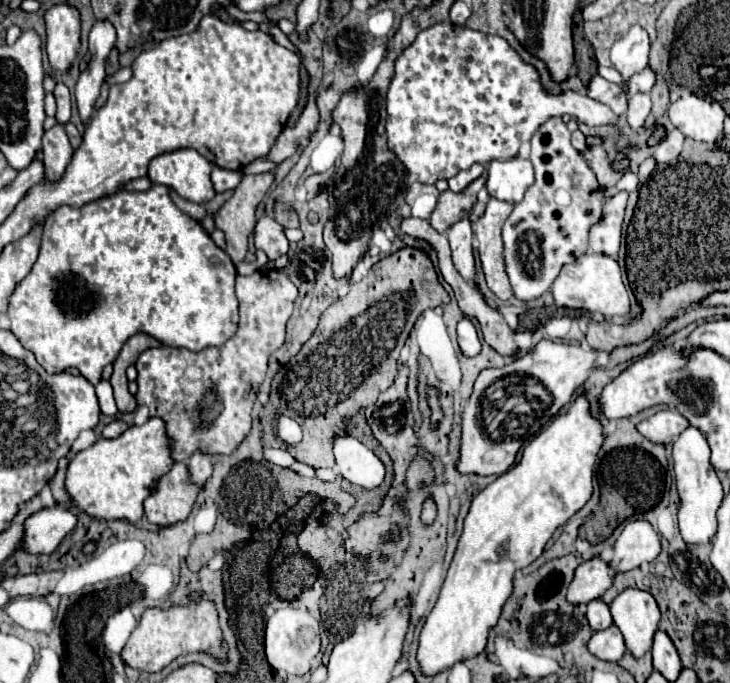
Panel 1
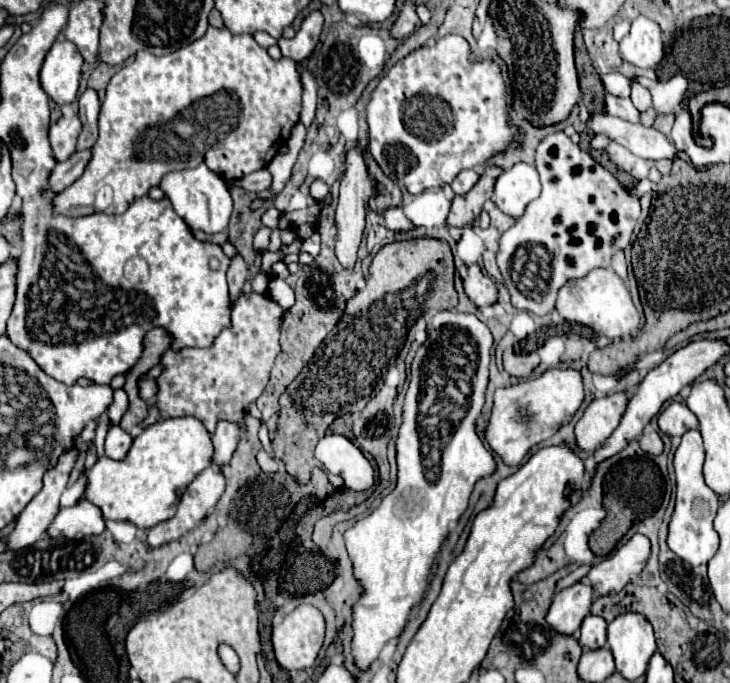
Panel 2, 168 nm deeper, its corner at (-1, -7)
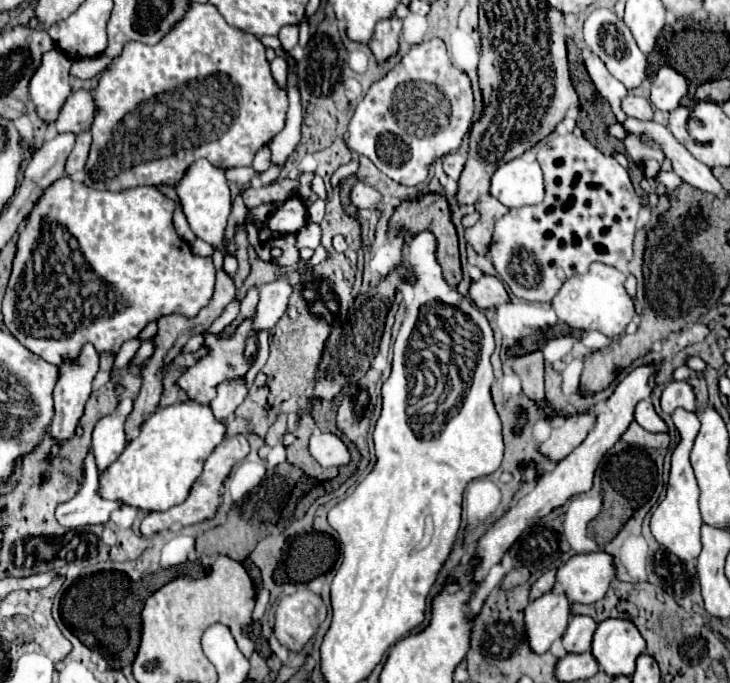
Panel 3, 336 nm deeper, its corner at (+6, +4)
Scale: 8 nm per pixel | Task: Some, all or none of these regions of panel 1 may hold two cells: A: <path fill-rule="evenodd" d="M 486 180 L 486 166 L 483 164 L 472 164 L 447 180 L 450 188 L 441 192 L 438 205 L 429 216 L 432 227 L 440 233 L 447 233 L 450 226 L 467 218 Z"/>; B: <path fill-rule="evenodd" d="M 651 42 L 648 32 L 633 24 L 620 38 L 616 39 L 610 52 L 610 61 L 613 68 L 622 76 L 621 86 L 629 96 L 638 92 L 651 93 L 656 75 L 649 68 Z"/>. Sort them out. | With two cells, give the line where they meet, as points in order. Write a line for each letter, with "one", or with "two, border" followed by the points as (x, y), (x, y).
A: two, border (485, 174), (479, 175), (460, 191), (449, 189)
B: two, border (648, 67), (634, 73), (627, 80), (626, 89)

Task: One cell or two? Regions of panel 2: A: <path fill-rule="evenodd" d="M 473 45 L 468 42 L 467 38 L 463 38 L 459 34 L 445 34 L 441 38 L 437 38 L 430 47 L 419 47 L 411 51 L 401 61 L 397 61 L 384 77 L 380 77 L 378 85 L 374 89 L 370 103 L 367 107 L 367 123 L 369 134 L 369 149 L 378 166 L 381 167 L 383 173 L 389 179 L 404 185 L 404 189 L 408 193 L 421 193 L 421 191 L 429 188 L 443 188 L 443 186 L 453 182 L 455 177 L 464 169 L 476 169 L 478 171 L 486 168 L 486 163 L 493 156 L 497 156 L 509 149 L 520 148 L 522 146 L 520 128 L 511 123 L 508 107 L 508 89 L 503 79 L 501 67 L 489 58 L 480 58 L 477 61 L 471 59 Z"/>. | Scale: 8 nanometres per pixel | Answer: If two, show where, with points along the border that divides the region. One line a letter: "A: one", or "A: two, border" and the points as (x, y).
A: one

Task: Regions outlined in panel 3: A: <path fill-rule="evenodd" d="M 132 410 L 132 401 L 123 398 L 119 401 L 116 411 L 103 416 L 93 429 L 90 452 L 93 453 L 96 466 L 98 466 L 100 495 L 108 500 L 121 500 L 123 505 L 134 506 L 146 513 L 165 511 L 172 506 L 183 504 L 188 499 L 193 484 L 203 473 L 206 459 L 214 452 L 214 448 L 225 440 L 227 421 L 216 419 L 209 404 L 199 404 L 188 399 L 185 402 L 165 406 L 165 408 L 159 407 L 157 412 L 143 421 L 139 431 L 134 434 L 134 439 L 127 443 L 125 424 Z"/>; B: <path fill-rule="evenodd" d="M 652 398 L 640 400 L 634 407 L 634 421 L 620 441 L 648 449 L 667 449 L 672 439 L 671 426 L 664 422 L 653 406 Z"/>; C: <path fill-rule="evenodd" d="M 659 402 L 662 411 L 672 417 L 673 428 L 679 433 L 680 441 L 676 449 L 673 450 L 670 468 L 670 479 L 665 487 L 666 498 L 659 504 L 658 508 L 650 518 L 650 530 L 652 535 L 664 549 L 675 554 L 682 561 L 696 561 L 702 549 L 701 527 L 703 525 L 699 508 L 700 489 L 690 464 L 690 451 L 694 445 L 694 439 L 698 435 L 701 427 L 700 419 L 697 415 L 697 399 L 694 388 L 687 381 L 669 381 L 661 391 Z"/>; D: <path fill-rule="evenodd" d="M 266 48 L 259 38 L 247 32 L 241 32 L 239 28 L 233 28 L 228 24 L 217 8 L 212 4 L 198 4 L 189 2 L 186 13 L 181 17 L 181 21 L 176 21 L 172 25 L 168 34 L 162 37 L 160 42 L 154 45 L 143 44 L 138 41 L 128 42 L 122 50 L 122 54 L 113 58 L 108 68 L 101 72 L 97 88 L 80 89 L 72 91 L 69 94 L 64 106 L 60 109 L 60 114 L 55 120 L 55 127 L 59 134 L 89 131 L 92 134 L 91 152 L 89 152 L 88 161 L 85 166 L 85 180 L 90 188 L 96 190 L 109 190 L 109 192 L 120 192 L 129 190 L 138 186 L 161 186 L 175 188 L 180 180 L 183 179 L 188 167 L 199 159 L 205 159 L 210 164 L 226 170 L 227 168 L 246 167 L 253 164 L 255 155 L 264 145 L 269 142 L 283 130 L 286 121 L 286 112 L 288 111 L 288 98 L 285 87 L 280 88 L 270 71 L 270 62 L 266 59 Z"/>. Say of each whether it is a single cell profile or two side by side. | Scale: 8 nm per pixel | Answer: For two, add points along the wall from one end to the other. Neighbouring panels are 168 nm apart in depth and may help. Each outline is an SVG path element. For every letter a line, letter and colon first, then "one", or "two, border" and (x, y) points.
A: two, border (127, 443), (121, 453), (101, 475)
B: two, border (634, 421), (648, 431), (669, 433)
C: two, border (696, 413), (683, 407), (677, 407), (670, 414)
D: two, border (93, 90), (92, 93), (97, 111), (90, 130)

